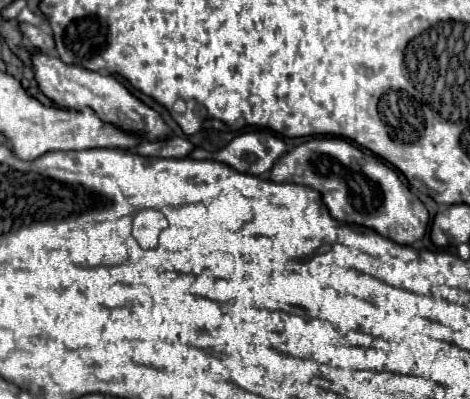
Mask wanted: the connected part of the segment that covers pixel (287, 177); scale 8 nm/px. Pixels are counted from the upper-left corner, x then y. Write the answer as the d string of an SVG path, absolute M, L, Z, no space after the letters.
M310 139L284 153L268 177L280 183L292 181L312 187L322 195L322 203L336 221L372 229L398 245L412 245L426 233L428 211L410 187L400 181L392 167L344 139Z

